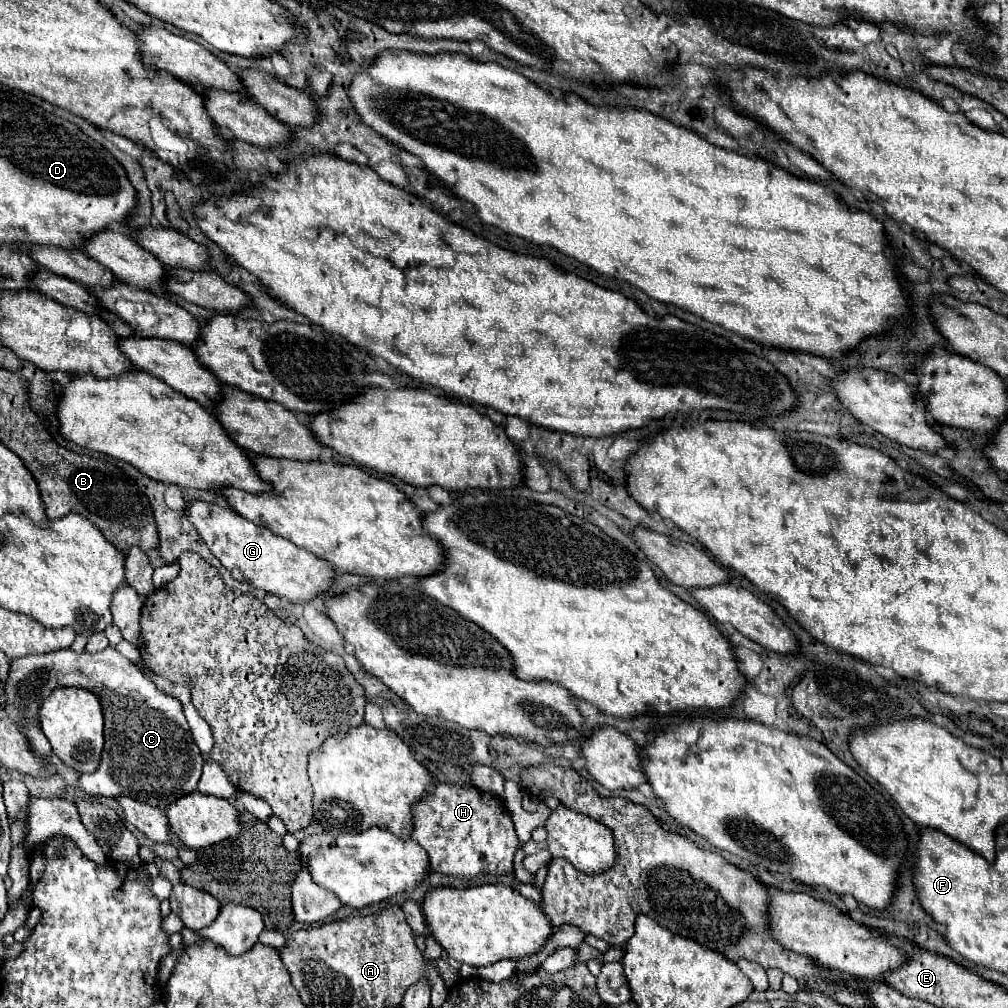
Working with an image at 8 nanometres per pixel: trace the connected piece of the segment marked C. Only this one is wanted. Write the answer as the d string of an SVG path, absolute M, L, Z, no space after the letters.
M107 647L101 653L75 653L73 649L61 649L53 653L41 653L41 655L25 655L19 659L11 661L11 679L7 687L7 699L9 703L3 707L3 711L23 727L27 721L37 721L37 709L41 701L55 689L63 685L77 685L87 691L93 691L103 707L103 717L105 717L105 747L101 755L101 765L97 773L91 775L81 775L77 781L77 787L83 789L87 795L99 795L99 797L133 797L137 801L149 803L153 807L163 807L167 809L173 801L179 797L191 793L197 789L201 769L203 769L203 759L201 751L195 745L187 719L183 715L183 707L175 697L169 697L161 693L151 679L147 679L139 667L135 667L129 659L121 657L115 649Z

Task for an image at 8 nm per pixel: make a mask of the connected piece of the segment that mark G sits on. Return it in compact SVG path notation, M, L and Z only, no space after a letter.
M191 501L187 503L187 515L197 527L199 535L213 551L217 559L237 581L251 583L271 595L287 599L291 603L307 603L321 595L331 593L337 571L333 565L303 547L293 545L289 539L275 535L267 527L255 525L253 521L241 517L231 507L221 507L217 503Z

